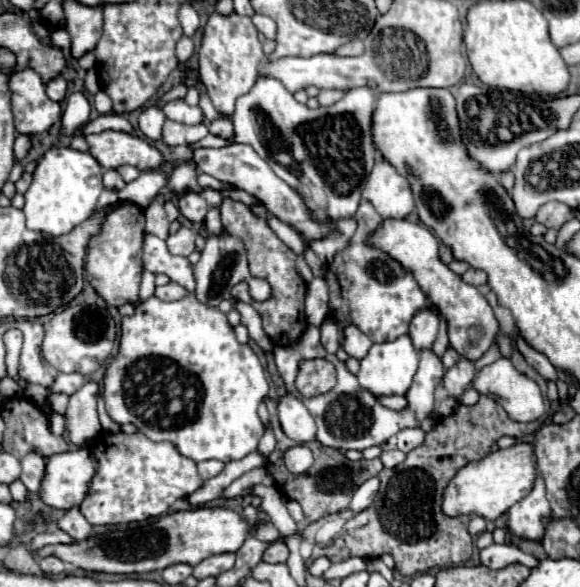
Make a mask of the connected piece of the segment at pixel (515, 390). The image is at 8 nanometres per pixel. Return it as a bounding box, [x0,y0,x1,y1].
[471,357,545,421]

